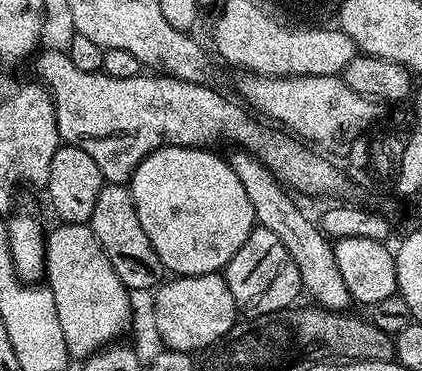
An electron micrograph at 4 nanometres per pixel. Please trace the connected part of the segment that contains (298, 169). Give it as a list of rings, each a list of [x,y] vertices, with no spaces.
[[[46,48],[34,58],[34,61],[35,69],[39,72],[38,80],[46,85],[55,104],[60,142],[85,151],[85,155],[89,155],[89,159],[97,163],[104,182],[127,185],[141,159],[145,159],[150,153],[166,145],[180,145],[194,149],[211,147],[214,146],[215,139],[220,136],[233,141],[234,146],[246,149],[248,153],[254,153],[270,173],[275,174],[288,190],[296,194],[304,193],[307,197],[319,197],[322,193],[339,193],[343,189],[343,177],[333,162],[326,161],[319,153],[314,153],[311,150],[314,148],[308,147],[302,140],[278,128],[266,129],[265,126],[251,121],[252,114],[238,100],[235,102],[222,97],[208,84],[197,85],[162,75],[147,75],[151,77],[140,75],[129,79],[117,79],[108,77],[102,71],[97,73],[77,71],[77,67],[73,67],[73,59],[69,59],[66,52]]]

